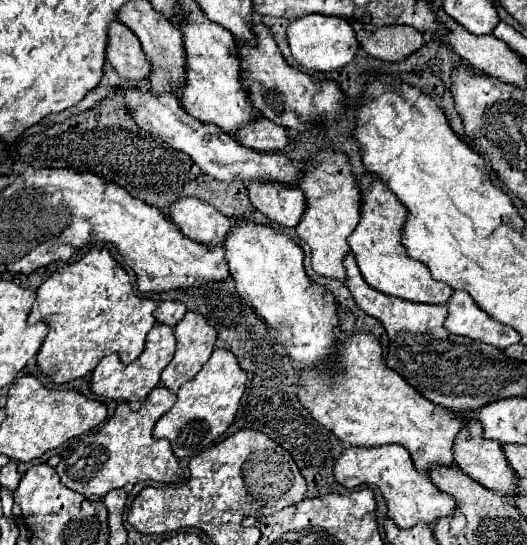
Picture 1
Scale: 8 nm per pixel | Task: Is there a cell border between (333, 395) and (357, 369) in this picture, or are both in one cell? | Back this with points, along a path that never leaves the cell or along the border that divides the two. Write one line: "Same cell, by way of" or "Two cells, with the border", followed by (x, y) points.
Same cell, by way of (342, 382)

